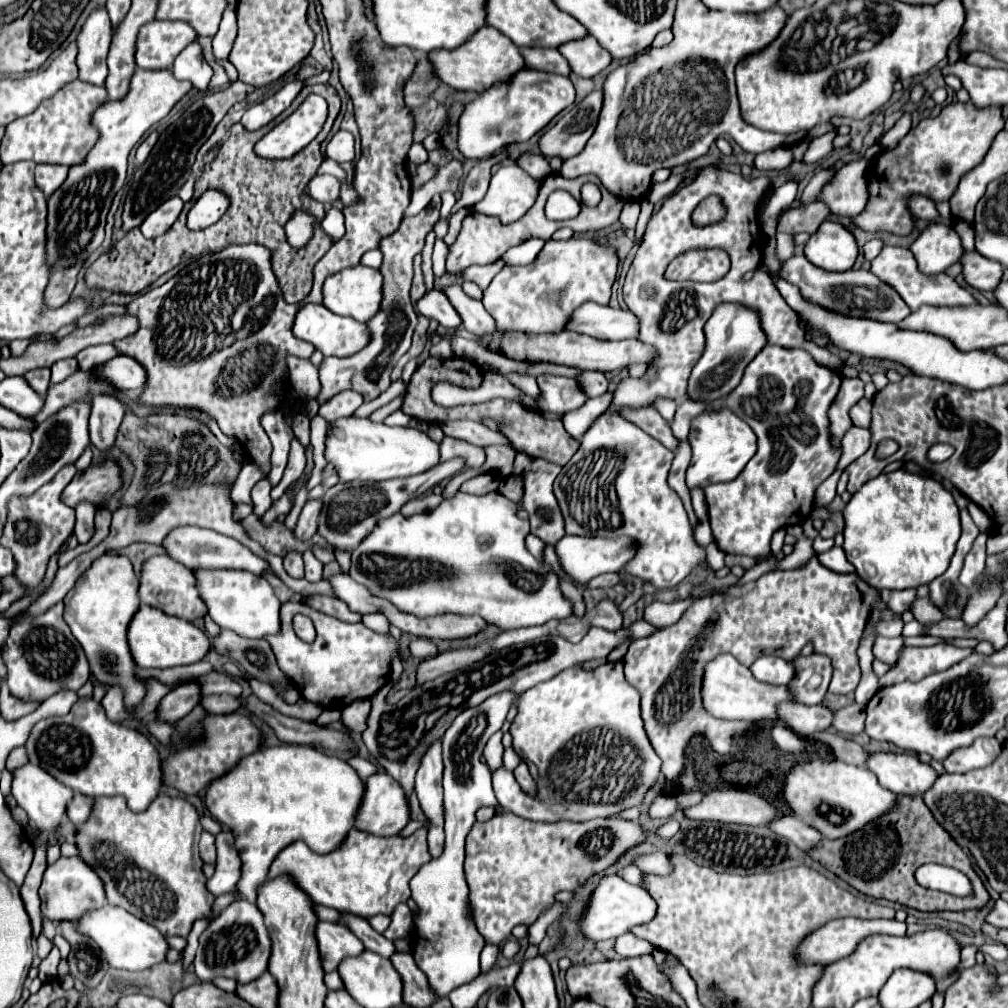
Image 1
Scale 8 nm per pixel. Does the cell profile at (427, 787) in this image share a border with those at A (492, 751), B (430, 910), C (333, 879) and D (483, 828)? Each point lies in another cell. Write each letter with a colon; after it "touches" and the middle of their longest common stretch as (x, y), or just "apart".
A: apart
B: touches (442, 801)
C: touches (427, 841)
D: apart

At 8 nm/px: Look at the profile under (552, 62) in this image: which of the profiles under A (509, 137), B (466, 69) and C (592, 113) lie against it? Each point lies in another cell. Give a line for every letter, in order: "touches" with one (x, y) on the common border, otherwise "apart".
A: touches (547, 71)
B: touches (522, 57)
C: apart

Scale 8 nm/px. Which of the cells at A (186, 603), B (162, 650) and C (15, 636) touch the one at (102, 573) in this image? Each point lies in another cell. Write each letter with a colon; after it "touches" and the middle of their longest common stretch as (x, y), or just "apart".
A: touches (138, 590)
B: touches (126, 636)
C: touches (76, 640)

